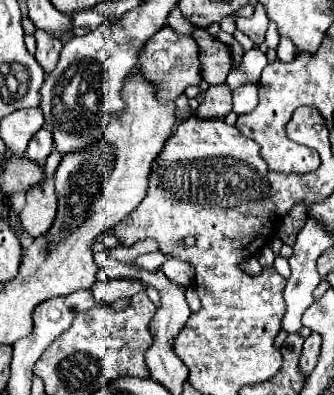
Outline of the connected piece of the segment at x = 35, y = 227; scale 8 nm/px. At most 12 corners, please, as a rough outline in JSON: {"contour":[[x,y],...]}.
{"contour":[[62,155],[44,163],[44,183],[26,191],[20,223],[44,235],[56,217],[54,171]]}

